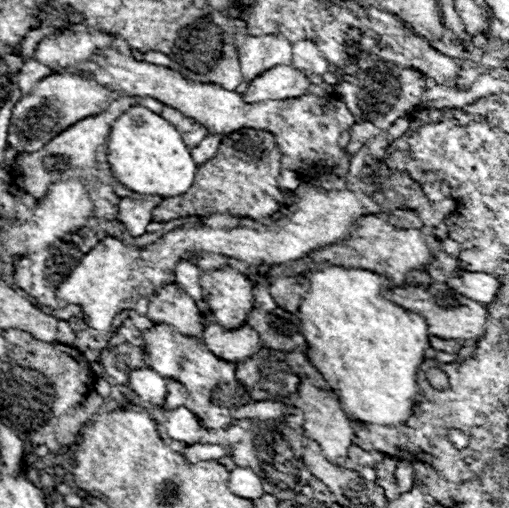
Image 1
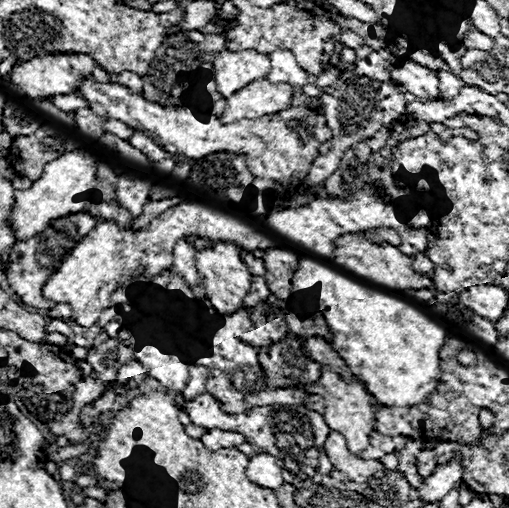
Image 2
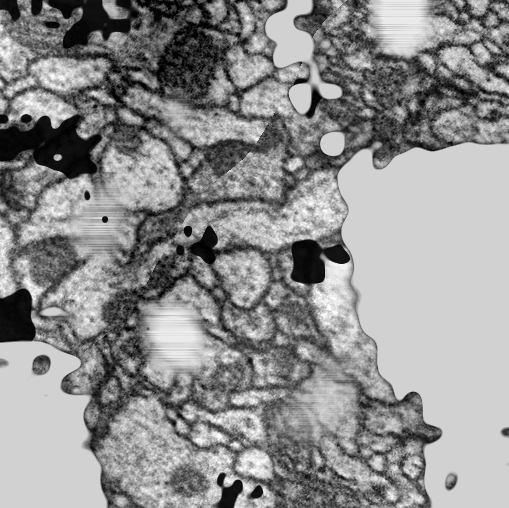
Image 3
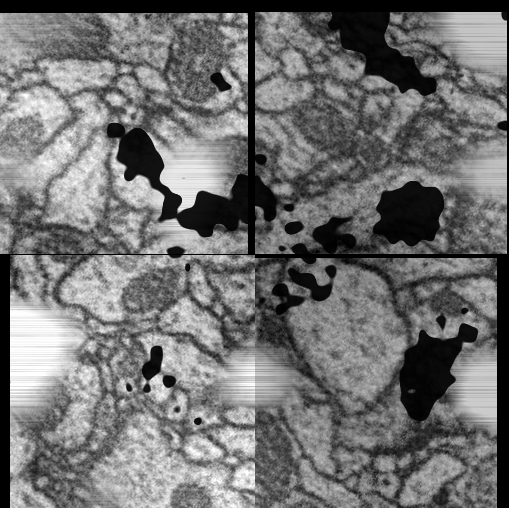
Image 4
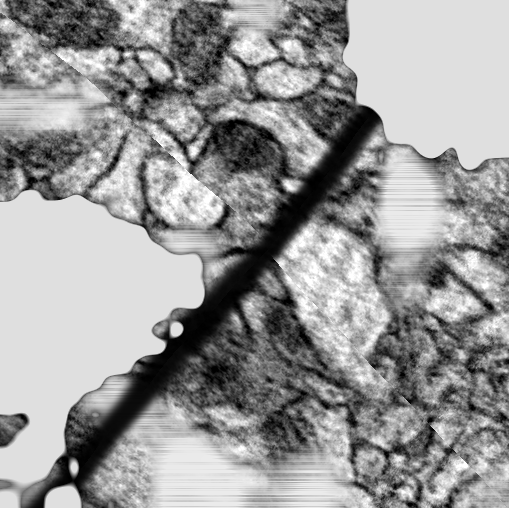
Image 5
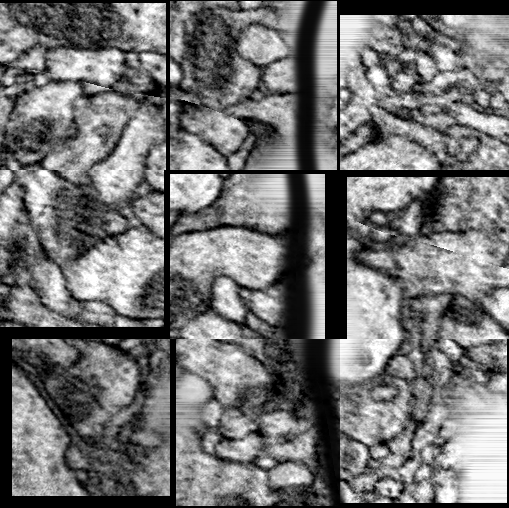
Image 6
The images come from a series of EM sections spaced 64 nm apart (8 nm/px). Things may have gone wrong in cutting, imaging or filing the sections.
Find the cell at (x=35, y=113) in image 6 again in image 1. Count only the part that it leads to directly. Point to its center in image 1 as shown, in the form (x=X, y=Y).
(x=59, y=102)

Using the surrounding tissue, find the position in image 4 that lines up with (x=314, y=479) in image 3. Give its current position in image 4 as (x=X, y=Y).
(x=290, y=498)

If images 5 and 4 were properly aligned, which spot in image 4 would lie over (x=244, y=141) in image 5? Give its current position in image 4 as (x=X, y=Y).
(x=237, y=154)

